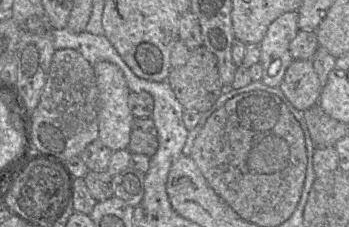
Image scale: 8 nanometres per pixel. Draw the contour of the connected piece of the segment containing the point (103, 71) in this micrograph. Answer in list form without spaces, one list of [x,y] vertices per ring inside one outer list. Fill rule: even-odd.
[[[100,61],[93,67],[99,90],[98,139],[112,152],[128,149],[135,117],[128,105],[126,79],[113,63]]]

